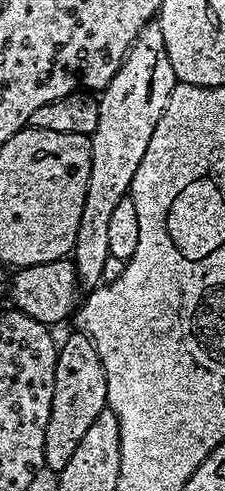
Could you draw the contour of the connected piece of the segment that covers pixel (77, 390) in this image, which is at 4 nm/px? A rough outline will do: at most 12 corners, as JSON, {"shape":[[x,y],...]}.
{"shape":[[88,335],[60,342],[43,466],[69,465],[108,410],[101,357]]}

